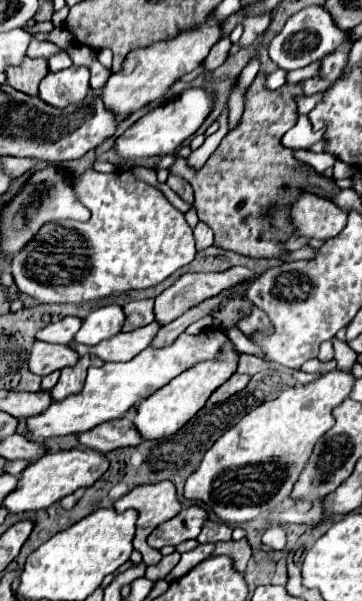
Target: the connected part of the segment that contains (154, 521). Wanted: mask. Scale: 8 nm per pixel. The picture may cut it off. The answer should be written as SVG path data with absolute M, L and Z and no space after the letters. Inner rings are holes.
M167 481L155 485L139 485L125 497L117 499L113 503L113 509L117 513L123 513L127 509L135 509L139 513L133 549L141 553L145 565L157 565L161 561L161 553L153 551L147 545L147 537L153 533L153 529L173 519L177 511L181 511L181 503L175 495L175 485Z

